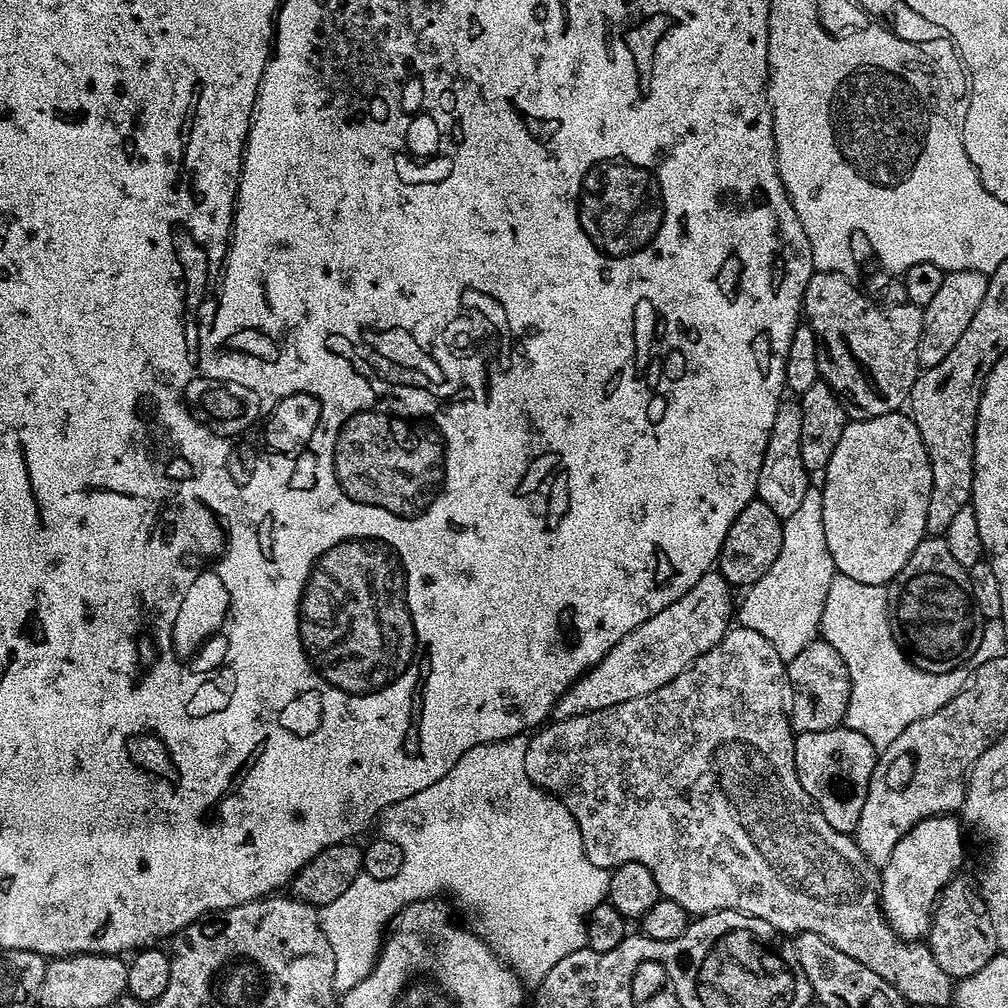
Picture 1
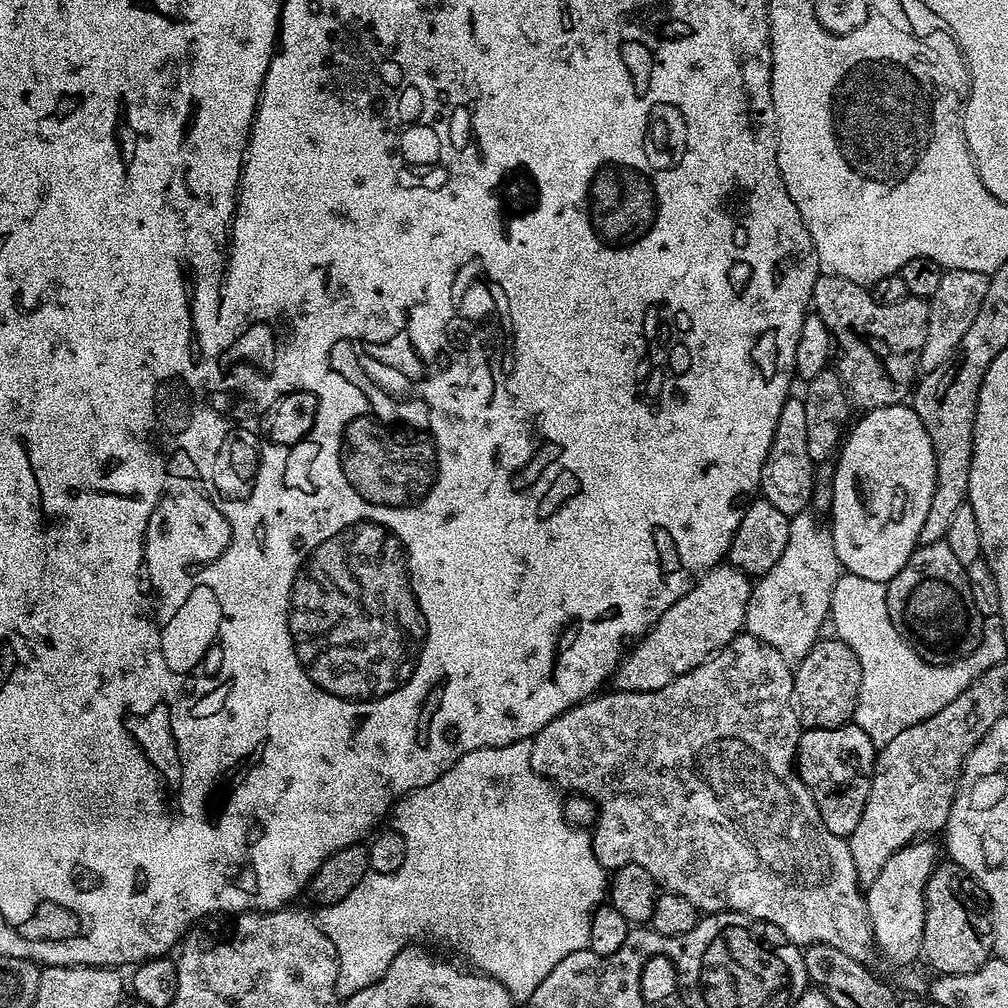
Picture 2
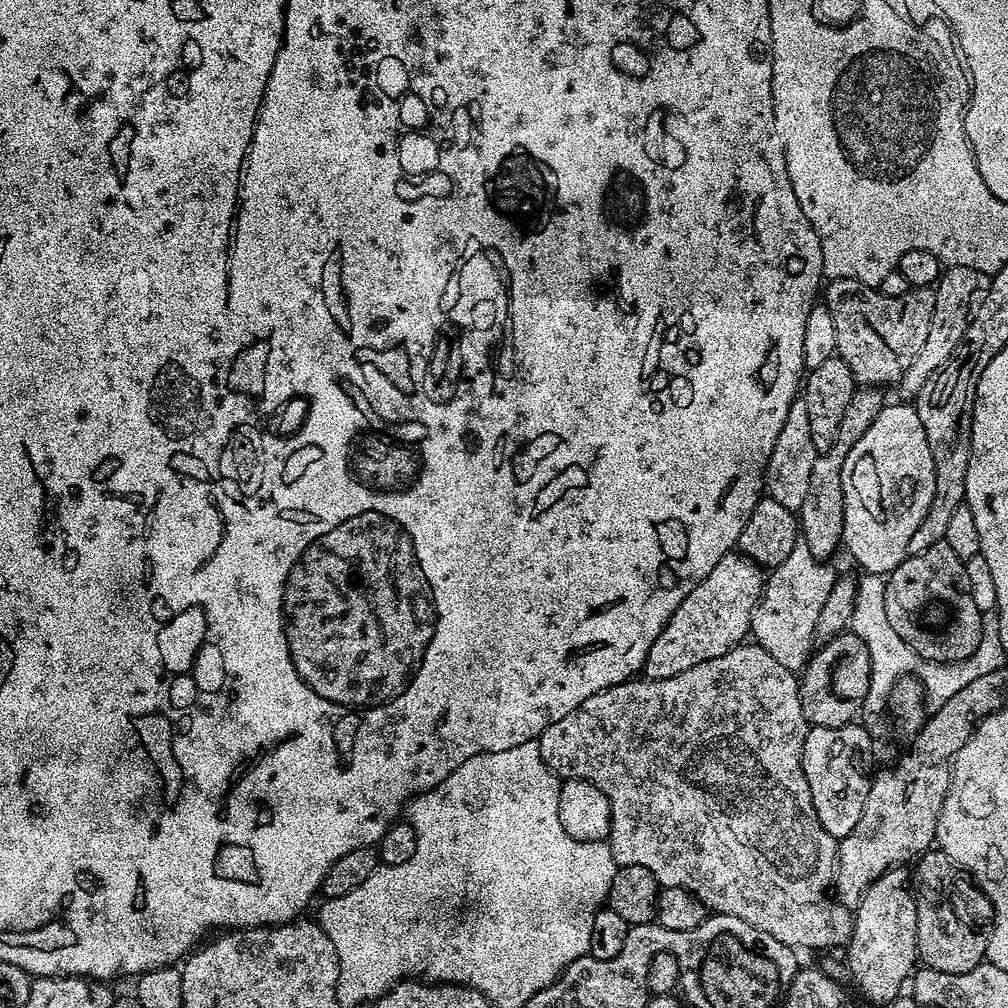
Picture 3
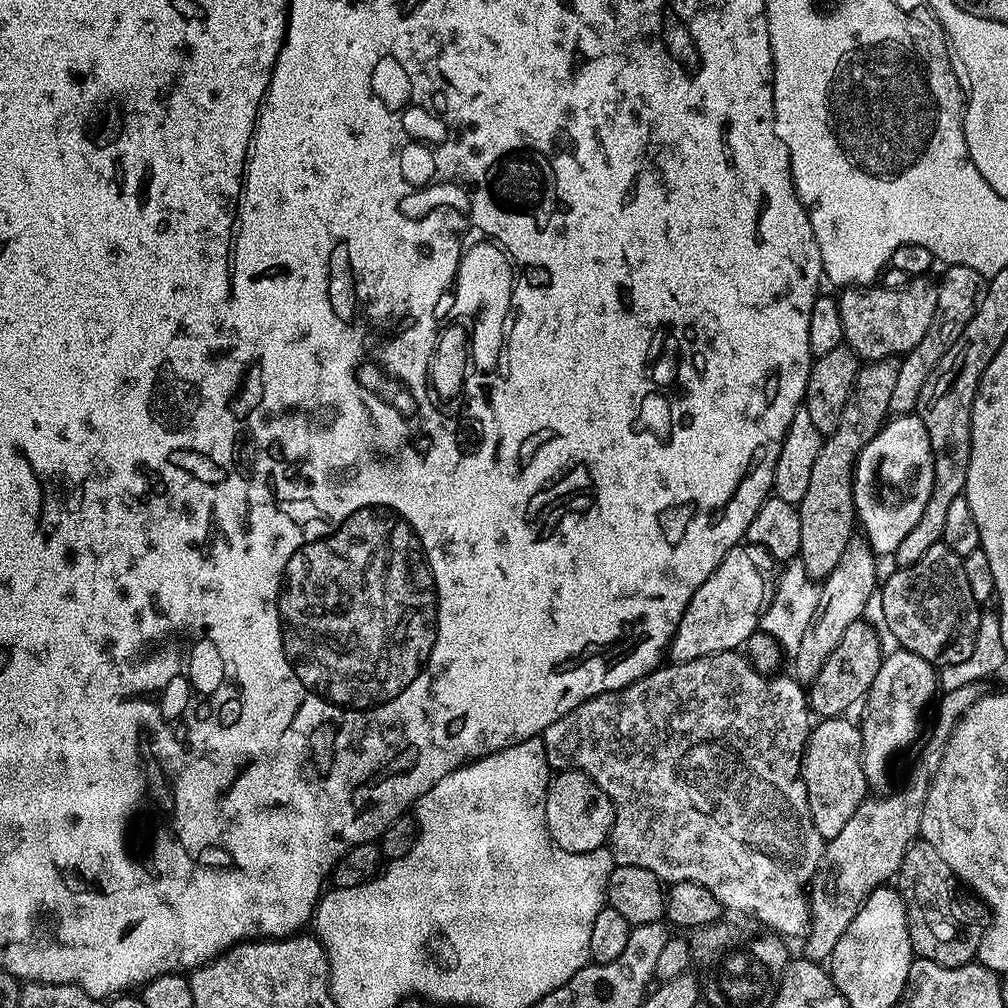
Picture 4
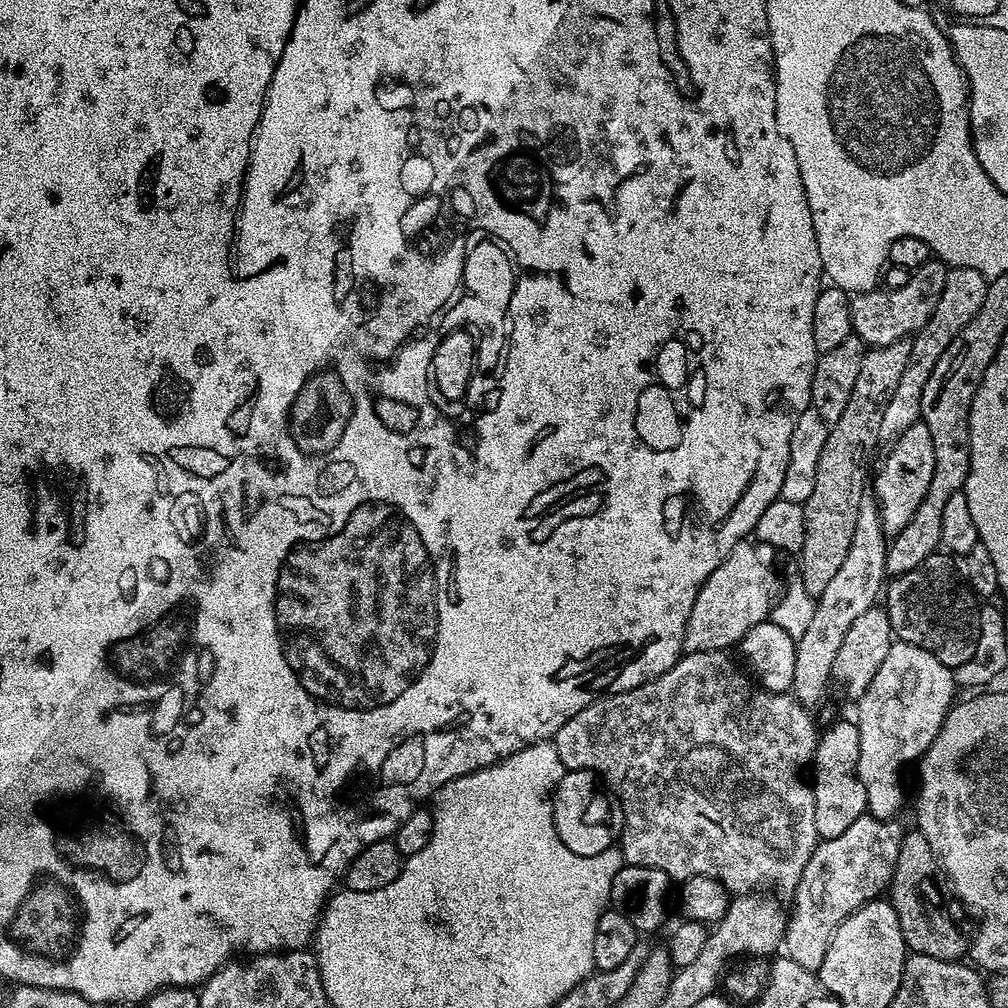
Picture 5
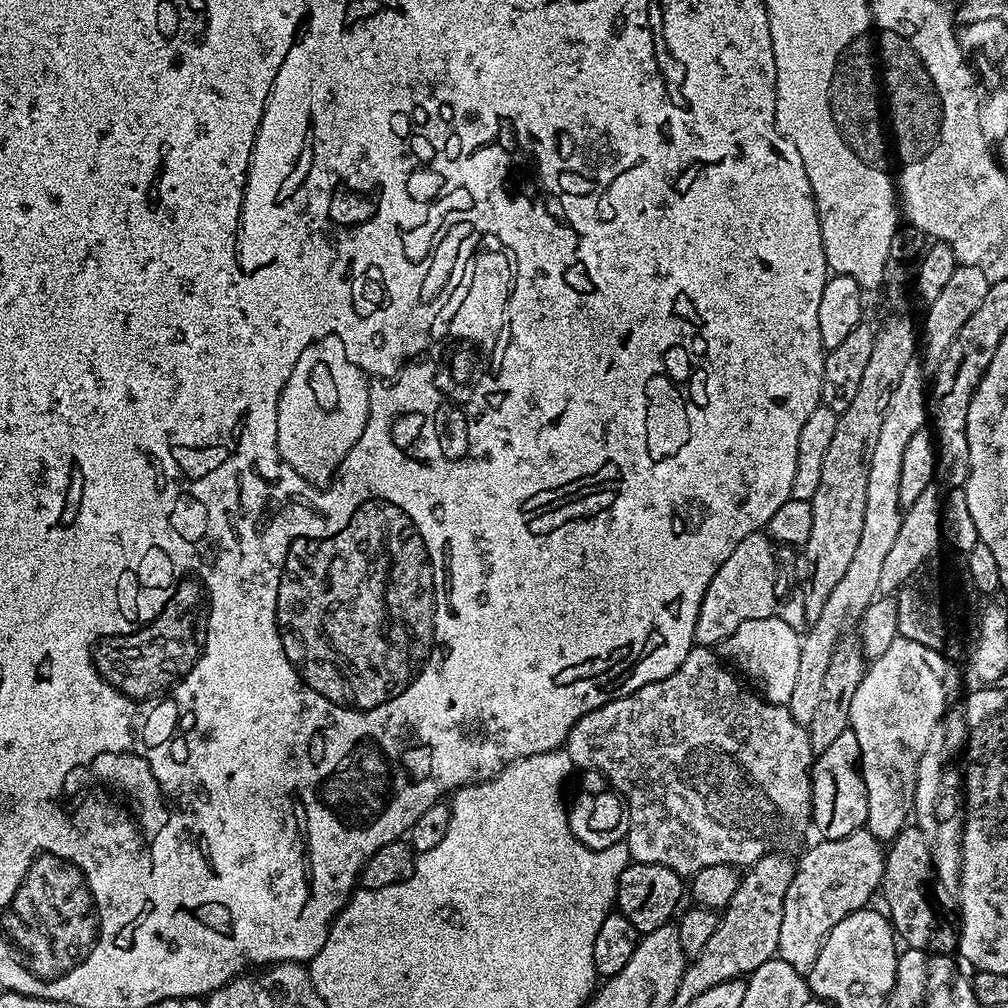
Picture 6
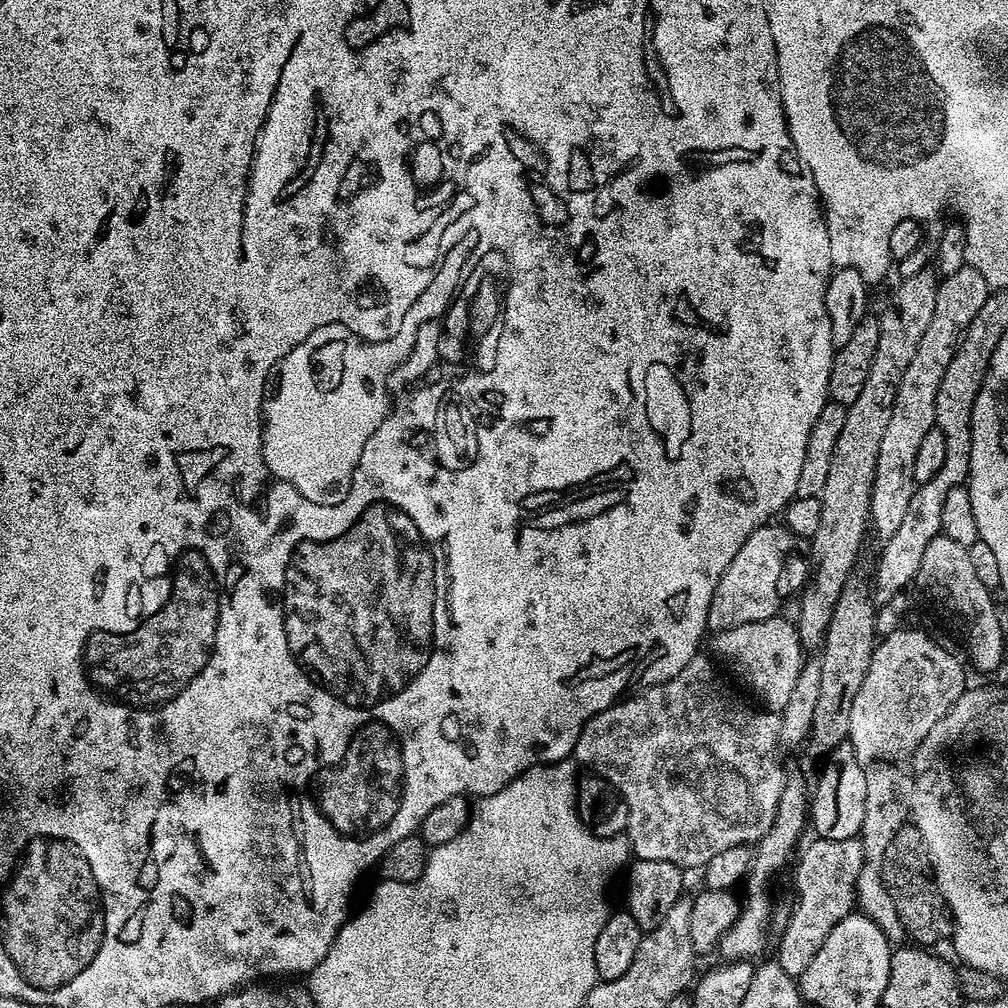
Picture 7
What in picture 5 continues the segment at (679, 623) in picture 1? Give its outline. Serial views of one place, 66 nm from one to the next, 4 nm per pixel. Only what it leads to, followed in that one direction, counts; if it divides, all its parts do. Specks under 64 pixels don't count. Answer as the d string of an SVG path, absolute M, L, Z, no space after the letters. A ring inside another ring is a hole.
M740 540L730 554L706 578L704 585L698 590L698 598L694 598L694 610L690 610L690 618L686 622L686 634L684 635L684 652L722 652L739 645L741 638L754 626L758 626L769 619L770 609L774 603L772 596L772 572L764 565L762 557L756 553L757 545L748 540Z

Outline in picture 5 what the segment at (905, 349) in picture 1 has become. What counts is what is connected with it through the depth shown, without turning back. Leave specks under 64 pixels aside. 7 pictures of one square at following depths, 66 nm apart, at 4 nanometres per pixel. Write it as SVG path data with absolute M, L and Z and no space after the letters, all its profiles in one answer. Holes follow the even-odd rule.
M933 258L912 272L910 282L899 290L877 287L870 292L858 292L851 297L852 330L873 348L890 346L905 338L915 337L917 332L926 326L930 314L934 314L934 306L938 306L938 298L942 298L942 290L946 286L950 268L943 260Z

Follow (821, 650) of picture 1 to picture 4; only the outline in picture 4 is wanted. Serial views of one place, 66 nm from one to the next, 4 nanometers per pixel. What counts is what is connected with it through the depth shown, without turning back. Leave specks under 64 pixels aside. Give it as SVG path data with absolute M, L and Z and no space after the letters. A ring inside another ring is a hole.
M863 618L851 623L846 627L841 642L826 659L821 673L810 685L811 711L815 715L817 712L817 717L820 718L840 718L848 714L859 700L861 703L867 697L870 686L880 669L881 659L879 631Z

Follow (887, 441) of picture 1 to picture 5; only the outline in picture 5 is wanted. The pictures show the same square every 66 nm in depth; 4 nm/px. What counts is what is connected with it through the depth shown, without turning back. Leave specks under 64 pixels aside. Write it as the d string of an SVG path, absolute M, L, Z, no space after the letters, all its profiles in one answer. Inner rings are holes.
M917 422L891 441L889 448L892 449L885 454L884 469L880 472L880 518L884 522L885 533L895 534L910 522L910 518L914 518L914 510L918 510L922 498L926 498L930 477L934 474L934 442L930 438L930 430L926 430L923 422Z

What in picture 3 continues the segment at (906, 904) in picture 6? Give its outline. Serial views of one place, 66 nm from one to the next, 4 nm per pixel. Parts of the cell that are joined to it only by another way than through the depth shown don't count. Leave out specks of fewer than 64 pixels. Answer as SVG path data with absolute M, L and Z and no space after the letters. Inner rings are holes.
M929 850L915 864L916 869L910 872L910 887L916 898L916 955L919 963L925 968L942 970L942 974L966 974L974 970L974 966L985 963L992 937L994 913L988 895L942 851Z

